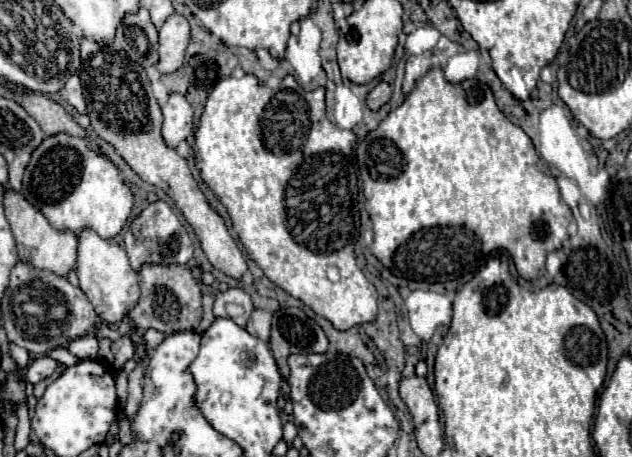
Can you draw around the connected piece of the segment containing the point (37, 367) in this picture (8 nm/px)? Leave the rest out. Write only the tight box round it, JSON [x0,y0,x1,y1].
[26,356,60,384]

